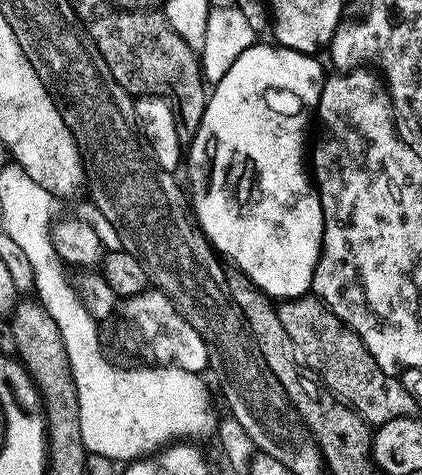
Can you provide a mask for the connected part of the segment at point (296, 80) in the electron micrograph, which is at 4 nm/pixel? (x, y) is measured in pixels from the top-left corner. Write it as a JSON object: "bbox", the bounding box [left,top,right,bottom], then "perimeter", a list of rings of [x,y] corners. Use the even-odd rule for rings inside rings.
{"bbox":[184,42,324,302],"perimeter":[[[256,42],[251,48],[244,50],[244,54],[240,54],[240,58],[232,62],[228,74],[224,74],[224,78],[220,78],[220,82],[213,85],[206,108],[202,111],[202,121],[185,153],[184,172],[186,168],[186,180],[190,183],[188,204],[192,209],[193,219],[201,234],[209,240],[210,247],[219,257],[227,256],[239,268],[235,269],[259,292],[281,302],[297,300],[299,296],[307,295],[311,291],[314,267],[318,261],[318,252],[322,249],[322,198],[318,195],[318,189],[314,187],[311,177],[302,173],[302,147],[306,144],[306,123],[312,120],[312,110],[318,107],[318,94],[322,91],[324,71],[322,72],[321,66],[314,61],[313,55],[270,44]]]}

